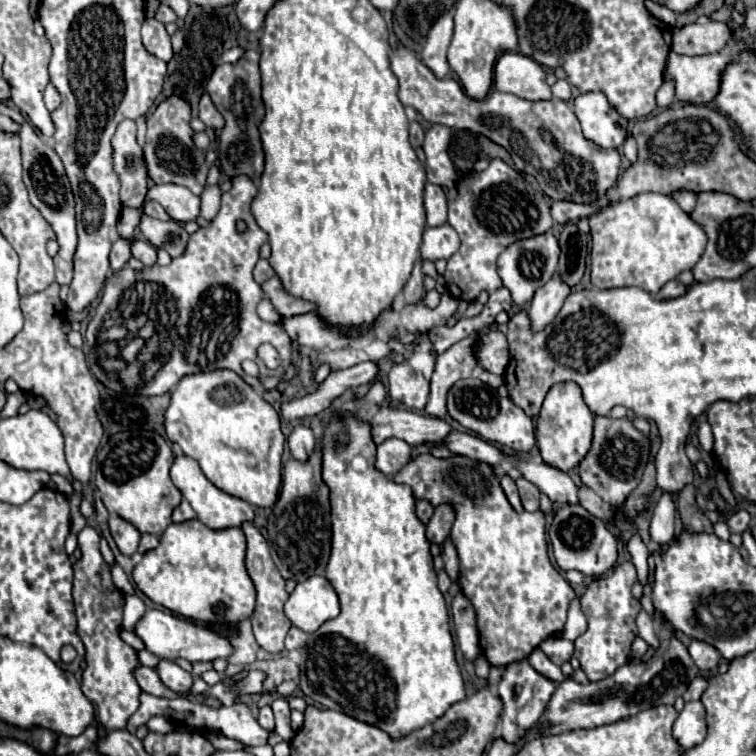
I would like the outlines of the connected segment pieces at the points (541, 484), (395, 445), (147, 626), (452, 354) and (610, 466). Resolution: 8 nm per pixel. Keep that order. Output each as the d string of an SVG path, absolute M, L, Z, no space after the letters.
M520 458L518 466L526 480L534 482L552 502L558 504L578 504L578 486L572 482L572 478L552 466L532 464L526 458Z
M390 438L378 446L376 452L376 470L380 470L386 476L396 474L408 460L410 460L412 448L398 438Z
M148 610L134 626L134 634L144 642L146 650L156 654L164 660L176 660L184 658L188 662L212 662L216 658L228 658L232 654L232 648L226 638L214 634L212 630L206 630L202 626L196 626L188 620L182 620L170 612L162 610Z
M468 336L448 348L444 354L438 354L436 370L432 374L430 384L430 400L426 404L426 412L430 416L442 418L446 416L446 396L454 382L460 378L468 378L472 374L474 358L470 358L470 342L474 342L474 336Z
M596 416L594 440L586 458L578 464L580 480L592 488L604 502L620 508L626 496L638 486L644 466L650 456L650 440L638 432L630 420L616 420L608 416Z

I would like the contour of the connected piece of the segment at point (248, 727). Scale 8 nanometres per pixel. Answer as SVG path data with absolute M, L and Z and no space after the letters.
M146 692L140 694L140 708L130 716L126 730L134 734L138 726L146 724L148 718L152 718L156 714L158 716L166 716L172 722L180 722L182 720L184 726L188 724L192 730L196 730L200 734L204 734L204 732L222 732L226 738L232 738L232 740L240 742L242 746L262 746L268 740L268 732L262 730L262 726L254 720L250 708L244 706L244 704L234 704L230 708L226 708L226 706L212 708L212 706L206 706L206 704L194 704L188 698L160 698L160 696L146 694Z

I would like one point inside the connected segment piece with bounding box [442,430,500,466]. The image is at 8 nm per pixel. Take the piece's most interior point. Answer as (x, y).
(458, 442)

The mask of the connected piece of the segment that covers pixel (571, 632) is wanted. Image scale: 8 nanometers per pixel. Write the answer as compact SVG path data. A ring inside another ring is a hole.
M572 600L570 602L570 608L568 608L568 622L562 630L562 638L566 640L576 640L582 632L586 630L586 624L584 624L584 612L580 608L580 602L578 600Z

